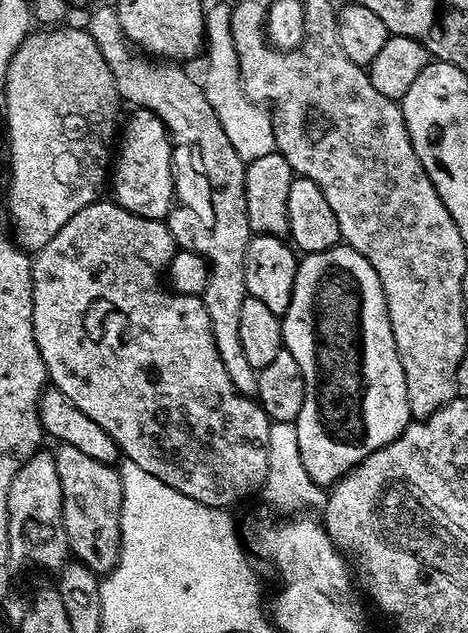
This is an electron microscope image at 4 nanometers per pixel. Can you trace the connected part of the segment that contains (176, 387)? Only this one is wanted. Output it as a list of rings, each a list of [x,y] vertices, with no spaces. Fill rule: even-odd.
[[[115,201],[104,202],[91,203],[86,205],[86,209],[74,213],[74,217],[70,217],[70,221],[62,225],[62,229],[58,229],[53,239],[35,256],[32,265],[34,341],[38,345],[38,353],[42,353],[51,386],[60,390],[86,417],[100,425],[117,443],[119,454],[124,459],[134,461],[138,469],[146,469],[146,473],[158,477],[158,481],[170,485],[170,489],[178,489],[178,493],[186,493],[186,497],[202,505],[217,509],[231,508],[231,503],[240,503],[255,491],[257,494],[268,476],[268,414],[253,396],[243,395],[234,389],[234,381],[230,381],[226,365],[222,365],[222,357],[218,357],[218,345],[214,345],[214,333],[210,329],[210,313],[206,313],[203,298],[177,295],[171,289],[163,291],[160,288],[160,279],[162,283],[166,269],[172,264],[178,250],[172,234],[168,232],[167,222],[138,217]]]

